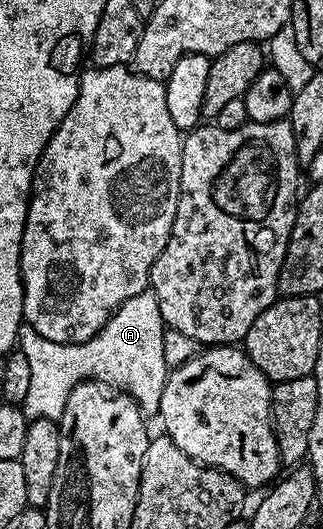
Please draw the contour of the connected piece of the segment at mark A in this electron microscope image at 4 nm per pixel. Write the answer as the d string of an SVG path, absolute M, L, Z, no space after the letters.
M150 290L127 300L97 336L81 344L50 342L39 336L29 324L21 323L18 351L26 354L26 362L30 362L30 391L22 405L25 416L29 421L59 422L66 398L70 398L70 390L74 390L76 384L95 382L127 394L145 417L155 417L160 411L162 390L170 371L163 354L165 329L158 300Z

